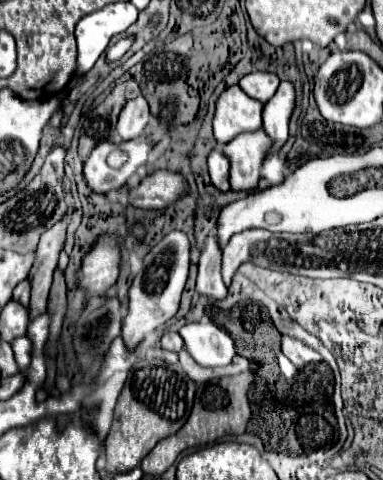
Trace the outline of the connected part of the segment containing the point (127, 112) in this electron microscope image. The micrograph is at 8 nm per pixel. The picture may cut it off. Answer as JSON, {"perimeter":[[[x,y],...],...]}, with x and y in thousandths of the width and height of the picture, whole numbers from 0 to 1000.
{"perimeter":[[[363,198],[358,206],[332,210],[326,223],[316,227],[305,273],[321,294],[337,294],[337,290],[368,285],[379,277],[384,256],[389,256],[389,219]]]}

